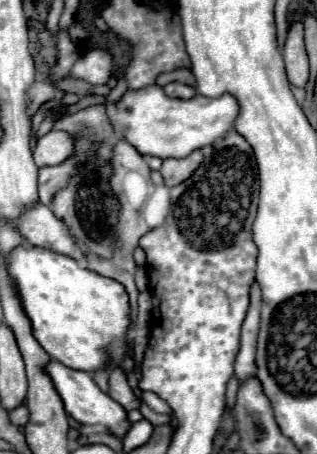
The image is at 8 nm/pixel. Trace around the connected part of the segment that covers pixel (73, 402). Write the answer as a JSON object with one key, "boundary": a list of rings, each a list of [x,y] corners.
{"boundary":[[[49,361],[45,365],[45,373],[51,377],[59,397],[63,399],[63,405],[65,405],[65,411],[75,419],[79,421],[81,425],[103,425],[105,429],[109,429],[115,437],[123,437],[125,431],[129,429],[129,421],[127,421],[127,413],[125,409],[115,401],[111,399],[107,393],[103,393],[95,381],[91,379],[91,375],[87,371],[75,371],[75,369],[69,369],[65,365],[61,365],[59,361]]]}

